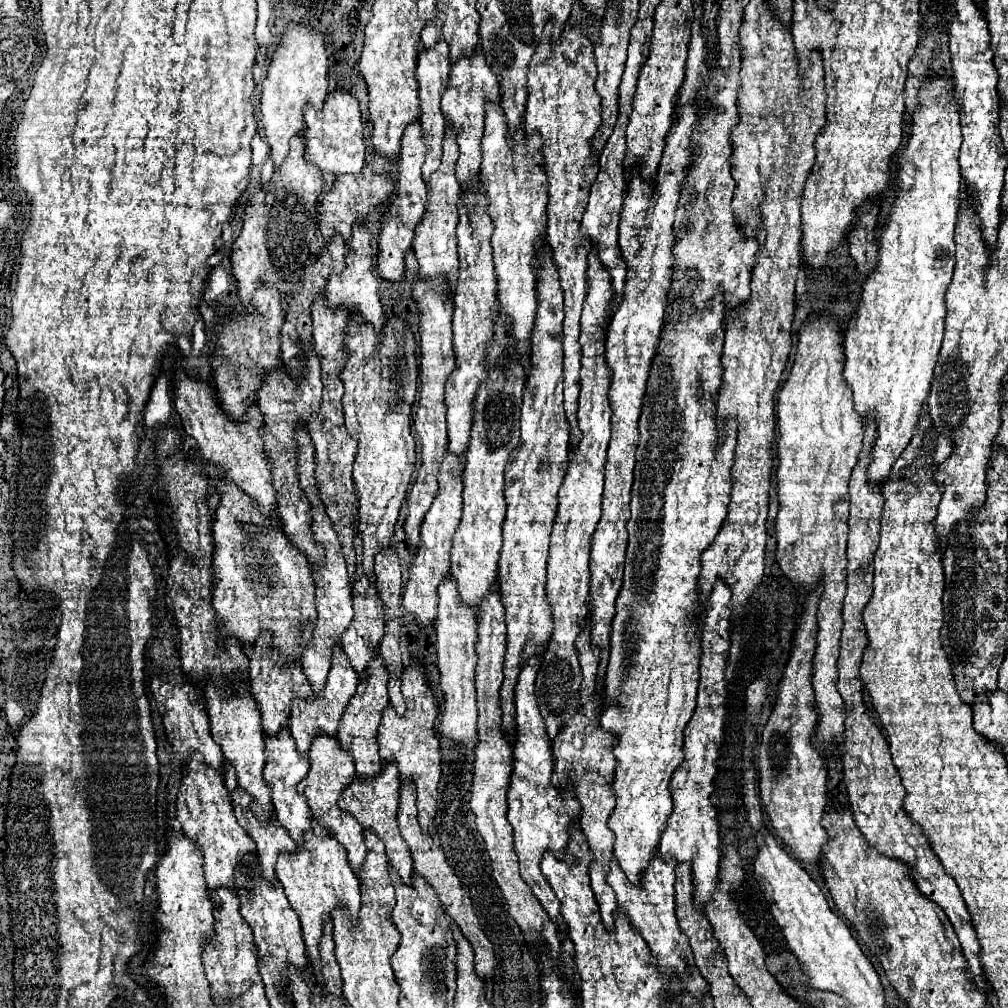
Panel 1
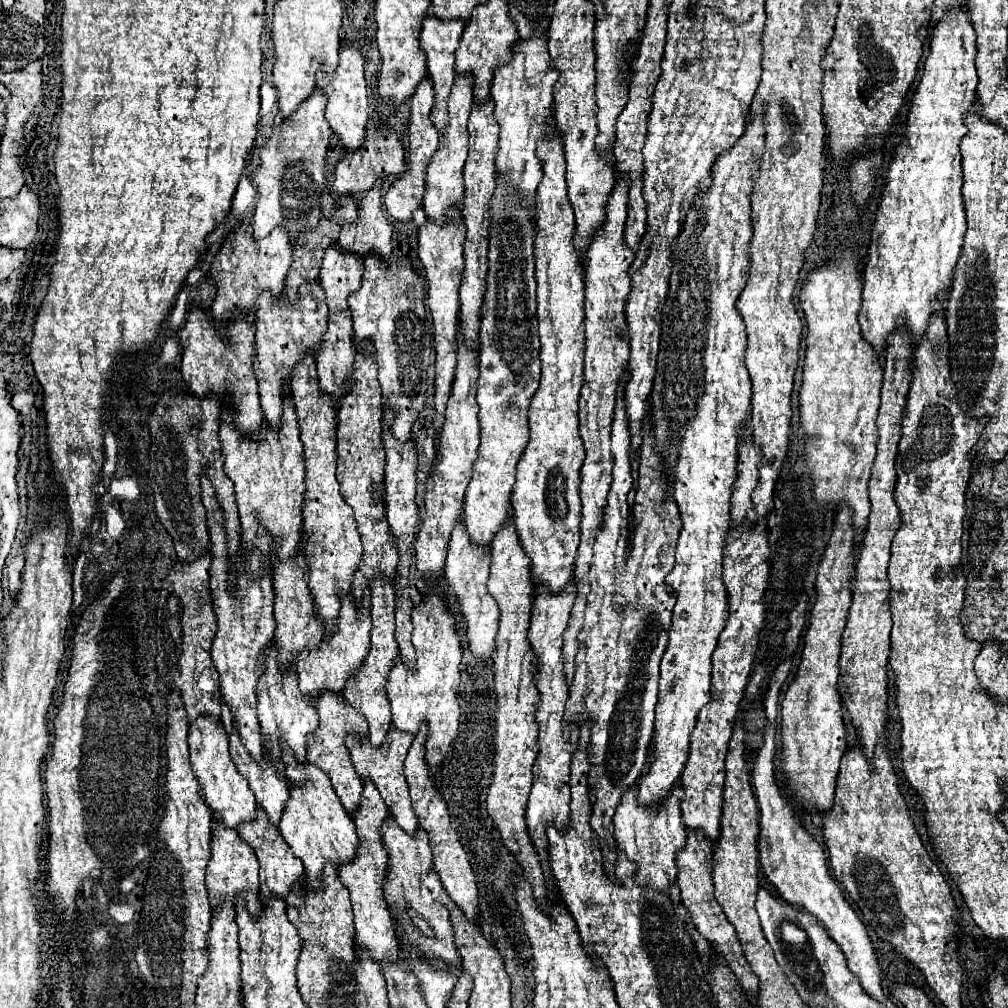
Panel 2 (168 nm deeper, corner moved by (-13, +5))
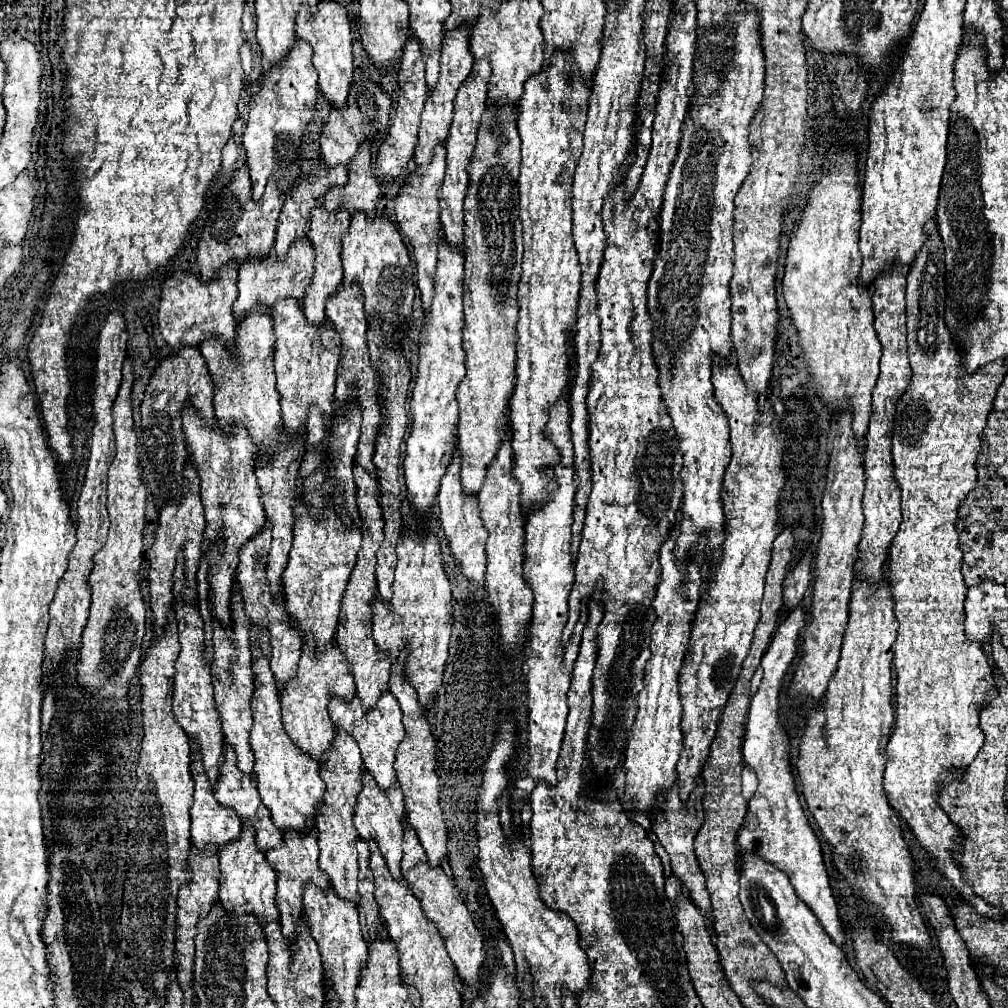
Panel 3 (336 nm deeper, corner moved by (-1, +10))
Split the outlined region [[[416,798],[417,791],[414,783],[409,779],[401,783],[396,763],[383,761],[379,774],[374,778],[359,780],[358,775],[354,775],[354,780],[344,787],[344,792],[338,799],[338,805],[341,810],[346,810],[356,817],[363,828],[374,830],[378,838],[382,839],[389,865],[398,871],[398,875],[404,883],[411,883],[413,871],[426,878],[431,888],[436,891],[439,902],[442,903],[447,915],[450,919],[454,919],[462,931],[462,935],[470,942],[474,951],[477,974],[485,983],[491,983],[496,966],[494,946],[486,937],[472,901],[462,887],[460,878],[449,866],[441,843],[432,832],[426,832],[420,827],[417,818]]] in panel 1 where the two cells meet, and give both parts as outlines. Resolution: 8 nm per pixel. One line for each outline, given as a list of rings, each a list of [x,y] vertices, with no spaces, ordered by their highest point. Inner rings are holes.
[[[383,761],[379,774],[374,778],[359,780],[358,775],[354,775],[354,780],[351,780],[348,786],[344,787],[344,792],[338,799],[338,805],[341,810],[346,810],[353,817],[356,817],[363,828],[370,828],[376,832],[378,838],[384,842],[389,865],[392,865],[398,871],[398,875],[404,883],[411,883],[413,859],[397,821],[400,786],[401,780],[396,763],[394,761]]]
[[[409,779],[401,783],[397,821],[404,841],[406,841],[406,845],[411,852],[413,871],[417,872],[419,876],[426,878],[431,888],[436,891],[439,902],[443,905],[443,909],[445,909],[450,919],[454,919],[454,922],[456,922],[456,925],[460,928],[460,931],[462,931],[462,935],[464,935],[466,940],[471,944],[472,950],[474,951],[477,974],[479,974],[485,983],[491,983],[496,966],[494,946],[486,937],[484,929],[482,929],[480,921],[476,916],[472,901],[470,901],[469,895],[462,887],[460,878],[458,878],[458,875],[452,870],[452,867],[449,866],[441,843],[439,843],[432,832],[426,832],[420,827],[417,818],[416,798],[417,791],[414,783],[409,781]]]

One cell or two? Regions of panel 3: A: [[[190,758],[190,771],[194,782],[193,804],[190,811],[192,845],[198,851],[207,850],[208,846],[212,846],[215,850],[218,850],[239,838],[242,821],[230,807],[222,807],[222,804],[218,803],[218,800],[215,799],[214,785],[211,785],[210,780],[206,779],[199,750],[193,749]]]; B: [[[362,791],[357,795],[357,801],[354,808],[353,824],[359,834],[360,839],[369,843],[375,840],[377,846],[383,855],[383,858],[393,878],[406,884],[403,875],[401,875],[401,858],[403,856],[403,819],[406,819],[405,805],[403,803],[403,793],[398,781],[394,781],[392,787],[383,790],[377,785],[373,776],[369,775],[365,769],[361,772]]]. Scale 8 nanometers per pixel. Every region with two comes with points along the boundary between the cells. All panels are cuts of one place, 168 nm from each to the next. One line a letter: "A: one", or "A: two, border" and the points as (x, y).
A: one
B: one

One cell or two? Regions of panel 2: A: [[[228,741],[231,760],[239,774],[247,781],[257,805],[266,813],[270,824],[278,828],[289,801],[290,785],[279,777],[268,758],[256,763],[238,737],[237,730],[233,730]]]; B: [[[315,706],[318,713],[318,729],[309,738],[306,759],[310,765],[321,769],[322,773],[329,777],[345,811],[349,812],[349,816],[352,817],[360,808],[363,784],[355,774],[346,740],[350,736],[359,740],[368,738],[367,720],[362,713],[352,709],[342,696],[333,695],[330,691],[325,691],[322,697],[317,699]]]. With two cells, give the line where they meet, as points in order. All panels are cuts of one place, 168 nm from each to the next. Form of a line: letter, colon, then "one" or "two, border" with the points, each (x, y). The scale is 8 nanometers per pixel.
A: one
B: one

